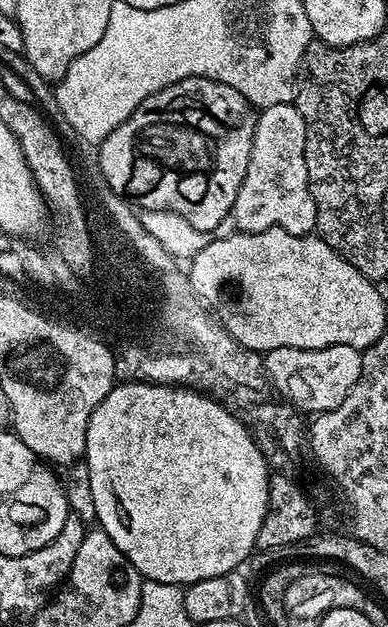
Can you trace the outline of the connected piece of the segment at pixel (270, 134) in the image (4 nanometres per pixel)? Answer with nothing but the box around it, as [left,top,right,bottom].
[233,102,315,235]

